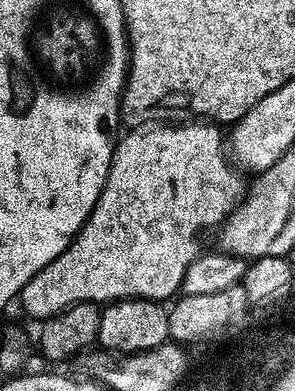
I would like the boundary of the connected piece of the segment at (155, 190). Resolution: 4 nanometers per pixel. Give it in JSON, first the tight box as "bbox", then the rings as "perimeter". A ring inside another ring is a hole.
{"bbox":[45,122,245,316],"perimeter":[[[187,122],[182,126],[155,126],[150,130],[135,130],[127,134],[131,136],[125,137],[124,140],[122,137],[116,143],[115,157],[111,163],[111,173],[107,179],[107,185],[93,210],[93,214],[87,219],[87,225],[76,236],[69,246],[69,250],[65,250],[65,254],[61,254],[61,258],[57,258],[57,262],[45,266],[45,270],[49,272],[49,298],[51,298],[49,304],[57,304],[57,308],[53,310],[53,315],[57,316],[57,310],[64,312],[75,304],[81,303],[108,306],[116,301],[127,300],[168,302],[167,300],[173,299],[175,295],[177,297],[180,295],[189,266],[193,266],[201,257],[199,239],[202,238],[203,232],[209,231],[214,224],[216,226],[226,224],[227,219],[232,216],[236,208],[245,199],[244,173],[238,167],[233,166],[229,159],[228,149],[225,147],[225,136],[219,132],[222,131],[210,122]]]}

